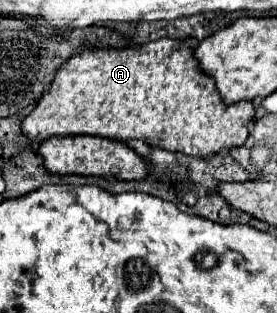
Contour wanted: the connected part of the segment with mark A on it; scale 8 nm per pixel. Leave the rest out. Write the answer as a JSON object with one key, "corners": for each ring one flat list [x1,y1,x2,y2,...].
{"corners":[[165,37,145,45,131,45,125,49,91,49,69,57,55,73,49,91,23,119,21,129,33,147,55,135,95,135,117,141,139,139,151,147,205,157,215,155,225,147,241,147,249,137,249,121,253,115,255,109,251,101,225,105,215,89,215,83,199,69,199,63,193,59,193,51,187,47,187,43]]}

